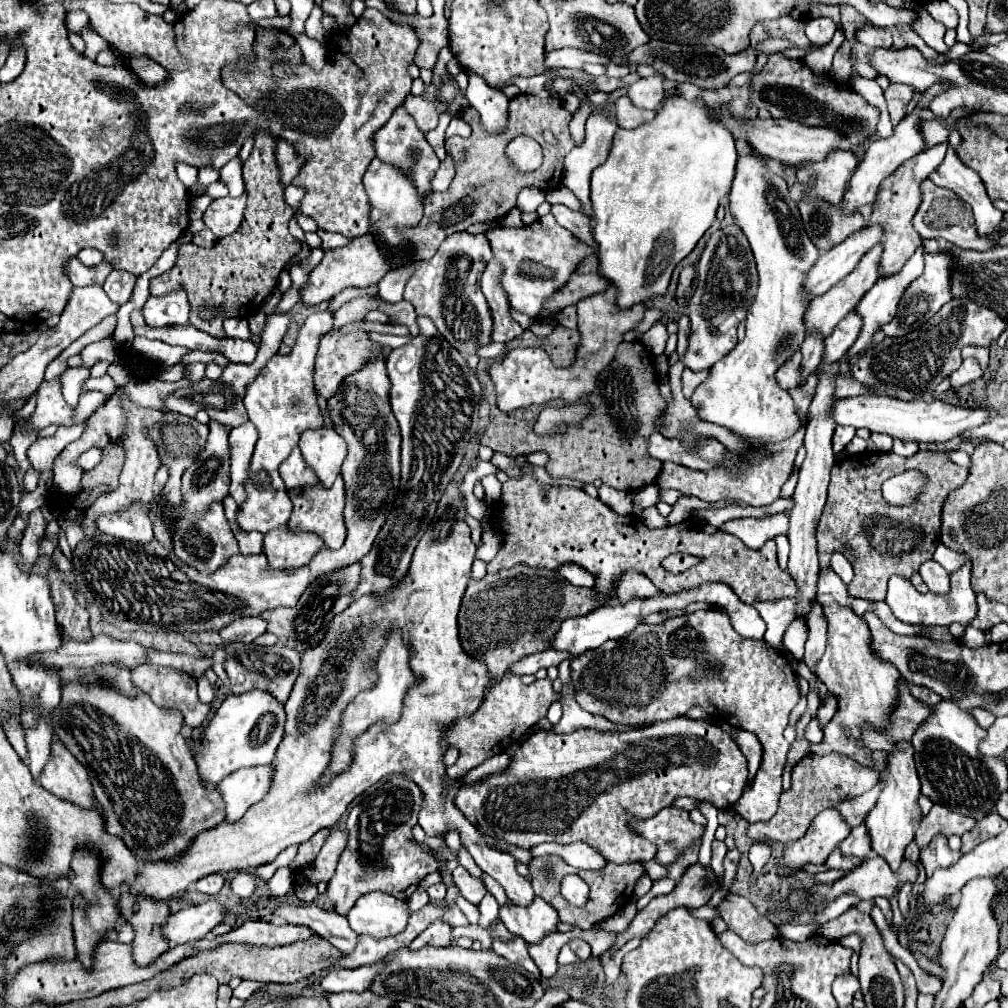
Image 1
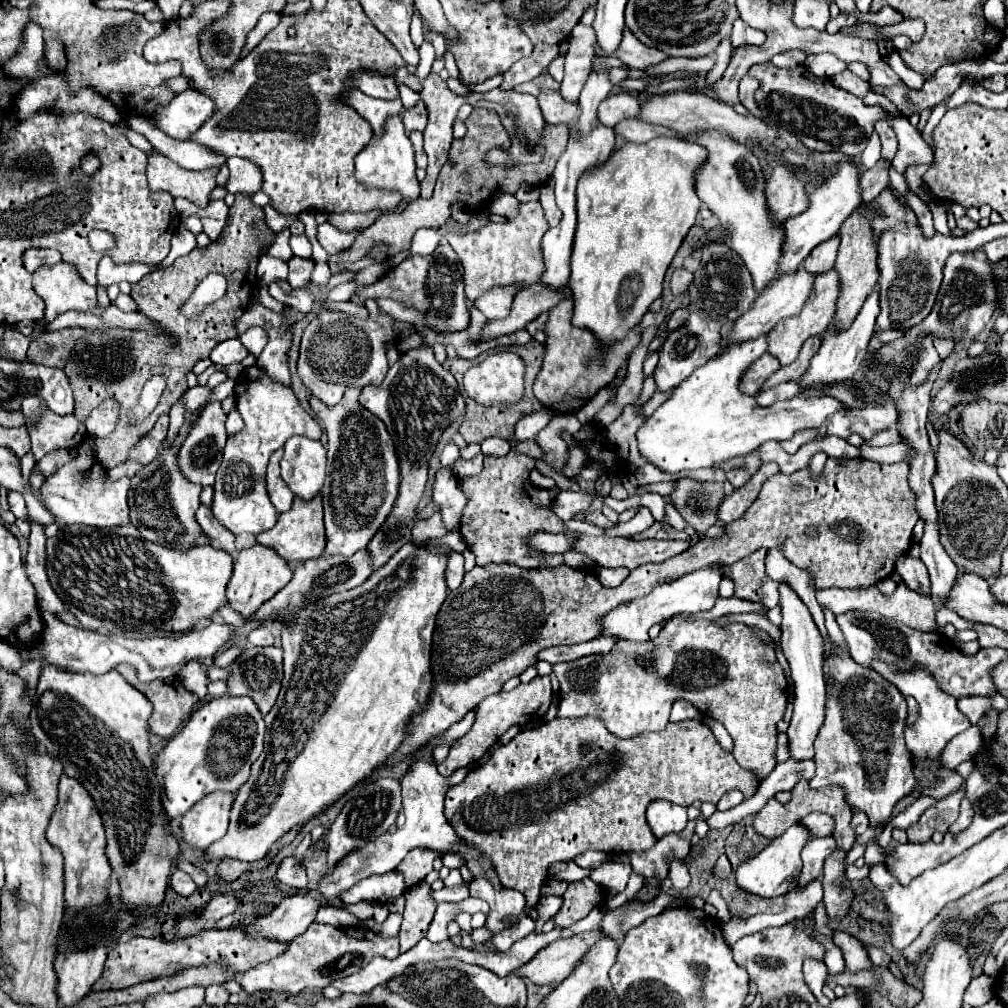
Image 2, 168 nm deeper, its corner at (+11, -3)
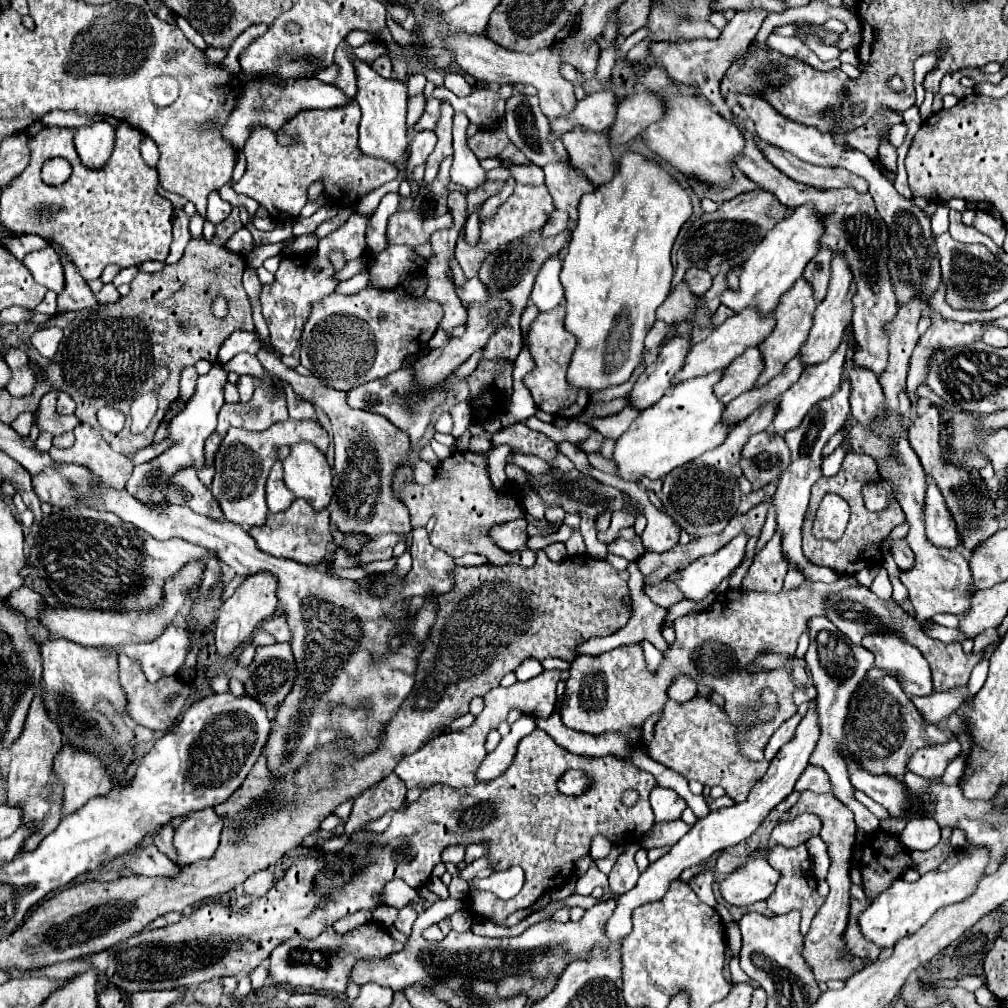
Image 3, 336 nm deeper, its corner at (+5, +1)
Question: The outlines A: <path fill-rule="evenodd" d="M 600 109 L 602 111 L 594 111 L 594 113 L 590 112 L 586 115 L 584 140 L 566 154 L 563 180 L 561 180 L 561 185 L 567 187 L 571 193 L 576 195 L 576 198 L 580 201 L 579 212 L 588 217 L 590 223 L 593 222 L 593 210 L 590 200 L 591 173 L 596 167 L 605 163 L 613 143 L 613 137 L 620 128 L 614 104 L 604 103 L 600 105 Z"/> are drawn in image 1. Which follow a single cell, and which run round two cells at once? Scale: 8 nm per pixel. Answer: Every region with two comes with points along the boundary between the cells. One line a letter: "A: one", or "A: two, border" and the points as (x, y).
A: one

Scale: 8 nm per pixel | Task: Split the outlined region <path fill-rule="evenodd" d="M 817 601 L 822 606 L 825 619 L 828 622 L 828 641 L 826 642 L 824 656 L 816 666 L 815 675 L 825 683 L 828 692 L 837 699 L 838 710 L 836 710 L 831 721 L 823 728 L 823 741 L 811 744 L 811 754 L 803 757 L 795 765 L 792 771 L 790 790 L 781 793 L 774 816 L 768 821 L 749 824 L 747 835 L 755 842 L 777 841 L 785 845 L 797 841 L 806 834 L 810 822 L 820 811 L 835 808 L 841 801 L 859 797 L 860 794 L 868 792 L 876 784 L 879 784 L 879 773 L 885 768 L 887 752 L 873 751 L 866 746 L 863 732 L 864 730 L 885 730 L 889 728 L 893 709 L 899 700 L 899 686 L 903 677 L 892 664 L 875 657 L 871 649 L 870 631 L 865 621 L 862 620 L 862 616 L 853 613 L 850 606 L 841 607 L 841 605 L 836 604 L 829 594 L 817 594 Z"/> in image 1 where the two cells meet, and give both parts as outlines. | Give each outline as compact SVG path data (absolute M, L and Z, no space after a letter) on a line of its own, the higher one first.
M817 594L828 622L826 651L818 662L815 675L823 681L828 692L837 699L838 710L823 728L823 741L811 744L813 755L832 753L846 755L859 765L873 768L873 750L865 745L864 730L885 730L891 724L891 715L899 700L899 686L903 677L892 664L875 657L871 649L870 631L862 616L853 613L850 606L841 607L829 594Z
M873 751L875 766L871 768L839 753L825 756L808 754L795 765L790 790L781 793L774 816L768 821L749 824L747 835L755 842L777 841L785 845L797 841L806 834L810 822L820 811L835 808L841 801L859 797L879 784L879 773L885 768L886 756L887 752Z

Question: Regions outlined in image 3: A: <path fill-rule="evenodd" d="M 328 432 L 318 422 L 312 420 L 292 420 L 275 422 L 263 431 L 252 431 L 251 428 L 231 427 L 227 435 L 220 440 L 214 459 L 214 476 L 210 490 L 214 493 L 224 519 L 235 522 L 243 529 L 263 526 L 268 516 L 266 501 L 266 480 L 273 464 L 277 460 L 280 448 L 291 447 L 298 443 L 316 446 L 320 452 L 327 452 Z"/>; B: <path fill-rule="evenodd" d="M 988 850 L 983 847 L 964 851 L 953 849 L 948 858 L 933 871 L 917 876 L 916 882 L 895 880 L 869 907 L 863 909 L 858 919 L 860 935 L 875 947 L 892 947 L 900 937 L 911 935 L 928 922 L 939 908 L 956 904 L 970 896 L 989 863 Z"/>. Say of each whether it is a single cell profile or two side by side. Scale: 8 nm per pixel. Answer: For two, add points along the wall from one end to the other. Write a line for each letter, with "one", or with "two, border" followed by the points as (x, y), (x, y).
A: one
B: one

